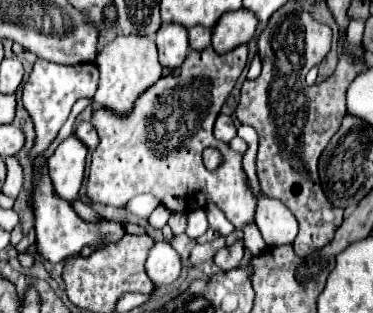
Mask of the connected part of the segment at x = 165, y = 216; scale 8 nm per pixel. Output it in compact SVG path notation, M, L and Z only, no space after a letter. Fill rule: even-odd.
M159 205L148 218L148 224L158 230L161 230L168 222L171 216L171 212L164 207Z

